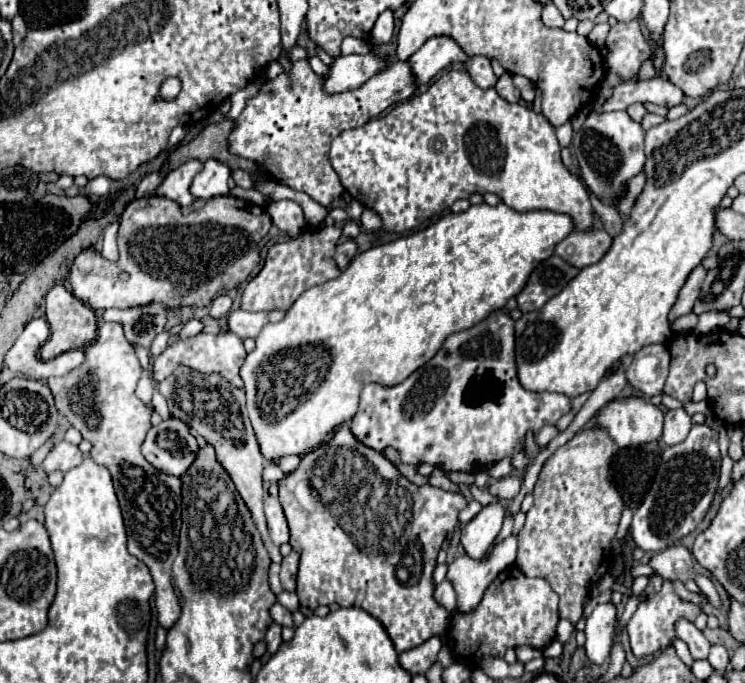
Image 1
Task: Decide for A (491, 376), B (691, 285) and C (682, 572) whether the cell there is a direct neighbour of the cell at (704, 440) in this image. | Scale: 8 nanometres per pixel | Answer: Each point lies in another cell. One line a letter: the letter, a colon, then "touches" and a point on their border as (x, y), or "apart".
A: apart
B: apart
C: touches (666, 547)

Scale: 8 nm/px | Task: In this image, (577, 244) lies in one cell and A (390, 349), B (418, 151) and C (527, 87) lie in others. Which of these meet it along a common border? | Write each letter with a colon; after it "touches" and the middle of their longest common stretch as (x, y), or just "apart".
A: touches (562, 240)
B: touches (587, 228)
C: apart

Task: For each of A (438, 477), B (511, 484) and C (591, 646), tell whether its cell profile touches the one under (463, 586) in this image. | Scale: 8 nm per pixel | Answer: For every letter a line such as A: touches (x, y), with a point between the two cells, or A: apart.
A: apart
B: apart
C: apart

